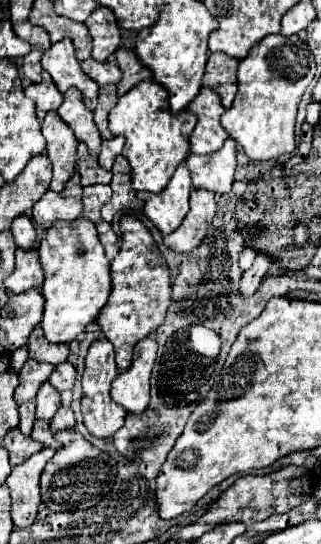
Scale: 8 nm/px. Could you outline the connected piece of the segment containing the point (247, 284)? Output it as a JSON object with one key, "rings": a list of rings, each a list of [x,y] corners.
{"rings":[[[259,253],[257,259],[255,259],[255,263],[241,277],[241,285],[239,285],[241,295],[245,295],[245,297],[253,295],[257,291],[259,283],[263,281],[263,277],[267,275],[267,271],[269,271],[271,265],[273,265],[273,257],[267,257],[267,253]]]}

